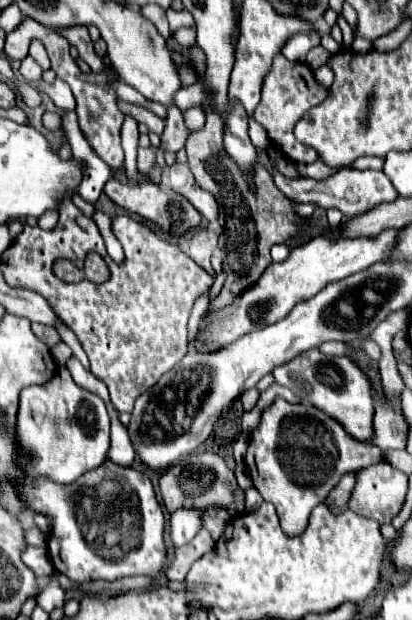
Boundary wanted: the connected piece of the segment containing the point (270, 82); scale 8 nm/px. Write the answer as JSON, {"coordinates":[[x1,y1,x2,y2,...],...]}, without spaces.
{"coordinates":[[275,55,269,73,263,79,261,103,259,103,253,117,255,117,257,123,261,123,267,129,267,135,269,135,271,143,287,159,293,159,295,163,313,163,313,161,317,161,317,153,311,147,307,147,307,145,299,143,297,139,293,139,293,127,305,115,305,111,309,111,313,105,325,101,327,93,329,93,329,89,323,89,315,81,315,75,309,69,309,65,289,63,289,59,285,59,283,55]]}

